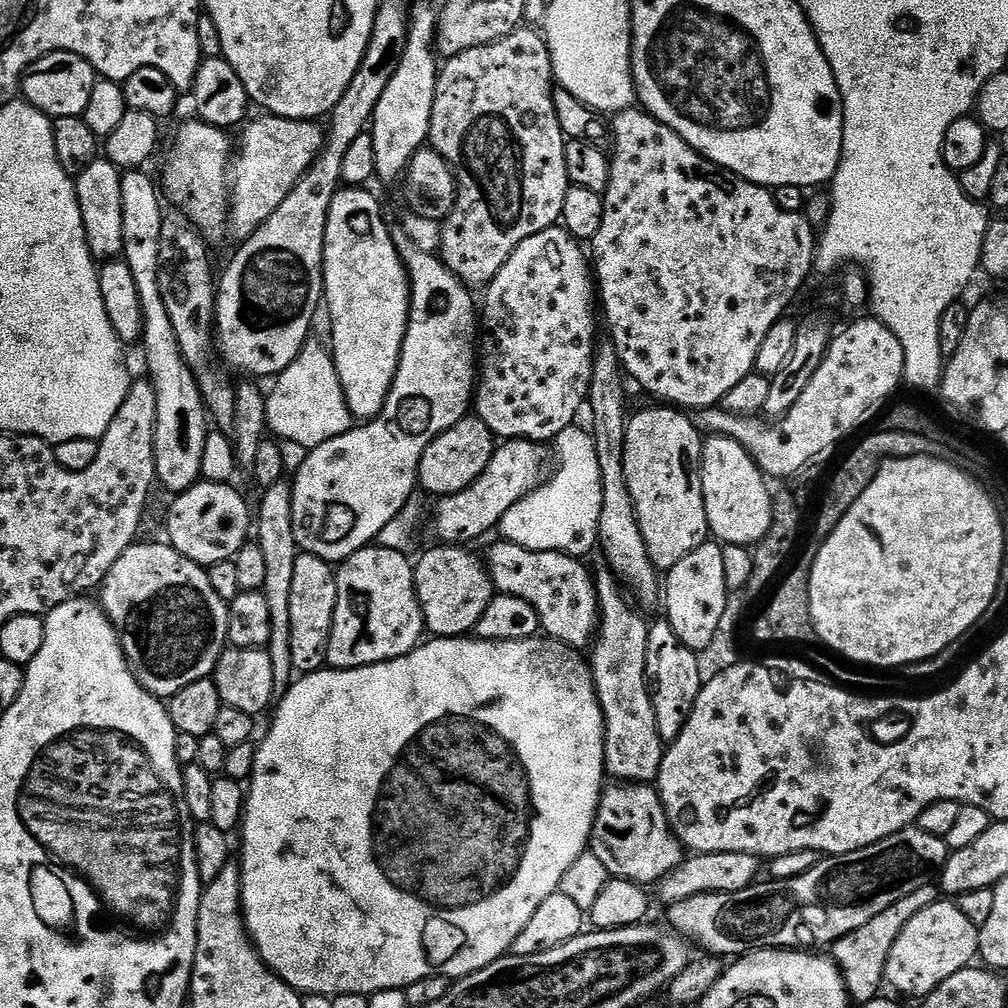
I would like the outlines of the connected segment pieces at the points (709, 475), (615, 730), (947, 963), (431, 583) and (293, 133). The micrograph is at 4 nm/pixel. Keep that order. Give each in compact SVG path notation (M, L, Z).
M709 435L700 449L698 479L704 495L709 533L721 545L759 544L772 521L772 494L769 481L746 449L728 436Z
M603 571L598 574L596 572L594 576L598 605L598 635L590 648L590 671L592 685L596 687L596 701L600 703L600 713L604 715L604 770L616 782L652 784L662 764L666 744L658 734L652 694L648 691L648 677L644 675L648 624L640 621L635 610L628 605L629 597L620 581L611 571Z
M937 902L926 906L898 934L894 948L886 962L884 979L887 987L901 992L904 996L929 996L937 986L946 982L958 970L969 967L977 959L980 951L980 929L958 910L955 902Z
M436 546L414 564L414 587L425 629L436 638L464 638L475 629L482 610L492 600L494 589L485 565L464 546Z
M260 114L260 117L249 119L243 125L244 133L240 136L240 145L235 145L234 155L230 160L230 228L236 232L244 232L243 234L251 234L256 231L260 225L264 224L270 218L270 214L274 214L274 210L283 202L288 196L288 192L300 181L301 176L308 171L309 165L316 159L318 153L323 149L326 143L325 133L320 133L319 123L310 120L287 120L281 116L274 116L271 114Z

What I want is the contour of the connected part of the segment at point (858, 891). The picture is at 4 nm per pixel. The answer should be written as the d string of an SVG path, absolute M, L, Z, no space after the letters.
M909 826L862 850L854 850L845 856L822 858L813 868L806 870L806 874L798 874L798 878L765 879L764 884L754 882L742 890L707 892L686 898L667 909L667 923L671 931L693 945L701 944L705 953L720 958L736 958L757 949L820 950L823 944L831 946L846 934L857 932L870 922L870 918L882 914L886 906L894 906L898 898L906 898L906 894L914 894L914 890L932 884L939 877L949 855L950 849L944 837L926 834L918 827Z

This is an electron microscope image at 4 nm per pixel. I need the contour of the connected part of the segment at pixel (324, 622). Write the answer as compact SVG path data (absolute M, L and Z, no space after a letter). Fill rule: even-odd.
M301 551L290 578L290 626L287 629L288 640L292 643L288 648L288 660L296 674L318 672L325 667L335 605L336 574L333 565L314 554Z

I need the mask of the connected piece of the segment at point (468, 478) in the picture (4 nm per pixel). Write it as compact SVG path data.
M465 418L457 422L450 430L441 436L436 436L426 446L418 465L418 484L426 491L433 492L433 497L450 496L453 492L460 492L470 485L486 470L494 451L494 437L492 431L478 418Z

